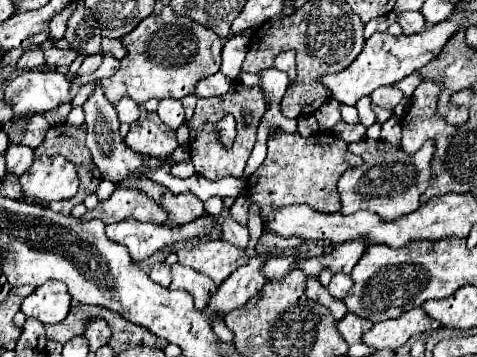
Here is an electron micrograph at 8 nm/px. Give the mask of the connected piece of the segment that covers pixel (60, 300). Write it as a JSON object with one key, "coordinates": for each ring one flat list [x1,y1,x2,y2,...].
{"coordinates":[[48,281,22,303,22,313,40,319,42,323,60,323,70,311,68,287,60,281]]}

